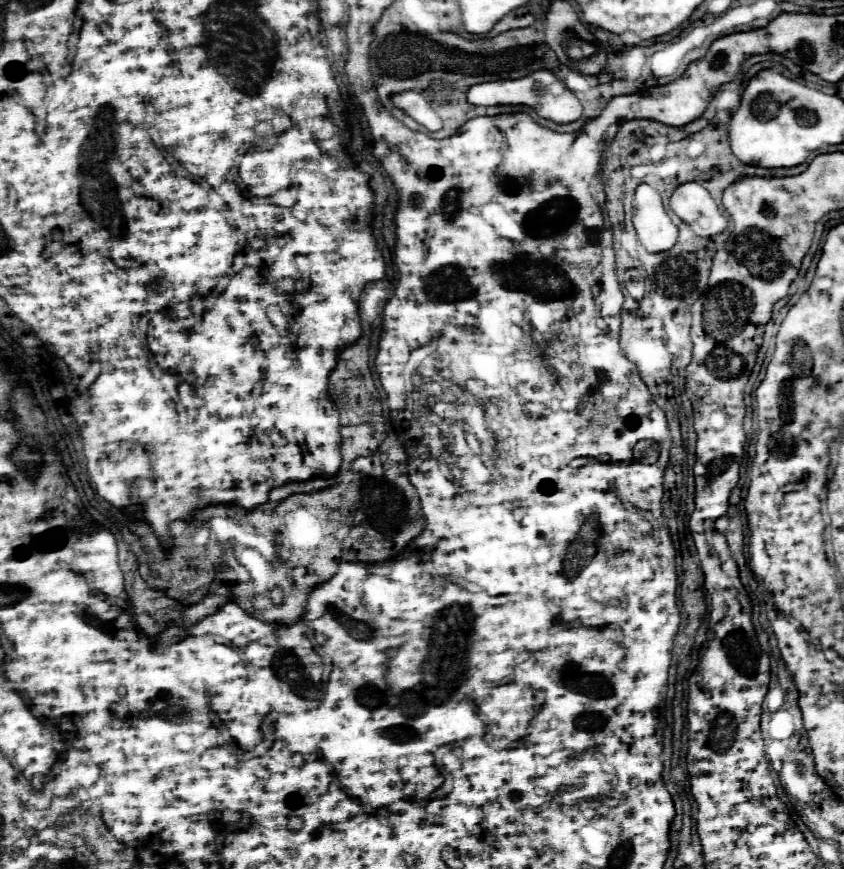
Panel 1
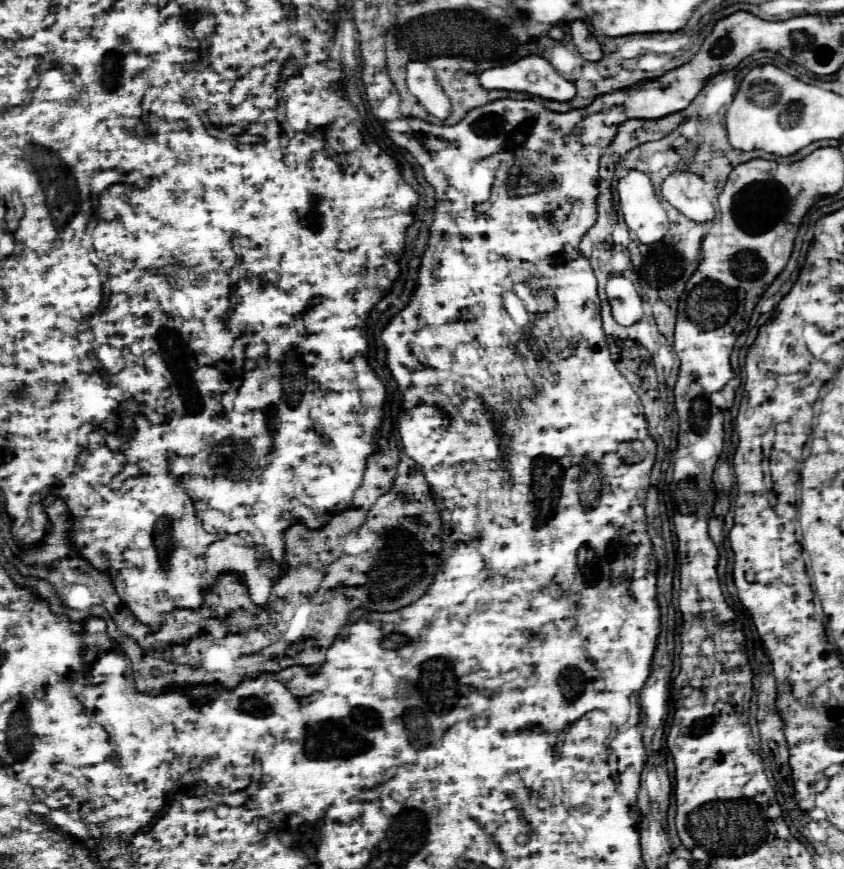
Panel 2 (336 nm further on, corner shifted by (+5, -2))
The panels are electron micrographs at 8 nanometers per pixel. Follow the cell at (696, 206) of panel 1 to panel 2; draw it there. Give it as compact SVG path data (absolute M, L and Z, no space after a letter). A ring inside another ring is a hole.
M679 171L671 173L661 187L663 199L673 205L679 213L697 223L713 221L715 209L705 195L705 183L699 175Z

